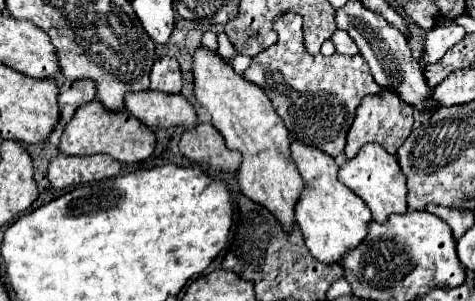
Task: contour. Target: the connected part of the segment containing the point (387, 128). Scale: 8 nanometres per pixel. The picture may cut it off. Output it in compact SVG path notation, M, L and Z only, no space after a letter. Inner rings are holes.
M383 90L377 96L367 96L367 98L363 98L363 102L361 102L357 114L355 114L353 126L347 134L345 158L347 160L355 158L357 152L369 142L381 144L389 154L397 154L397 148L411 134L411 126L413 126L413 110L405 102L399 102L399 98L395 98L395 94L387 94L387 90Z

